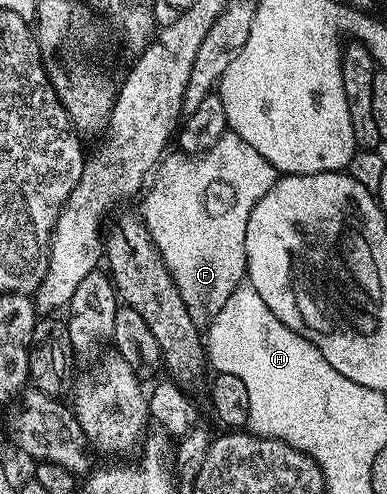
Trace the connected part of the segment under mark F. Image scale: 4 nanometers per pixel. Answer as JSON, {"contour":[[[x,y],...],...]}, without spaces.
{"contour":[[[224,134],[212,148],[198,154],[173,152],[159,161],[142,197],[141,223],[147,227],[185,306],[199,318],[206,304],[211,310],[225,306],[229,294],[244,283],[247,219],[255,203],[275,183],[277,173],[249,142],[234,134]]]}

